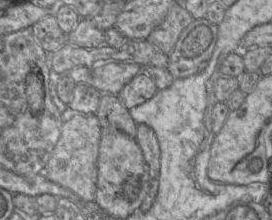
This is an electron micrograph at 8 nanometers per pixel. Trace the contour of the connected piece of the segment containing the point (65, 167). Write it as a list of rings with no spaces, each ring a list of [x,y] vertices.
[[[82,113],[63,122],[60,137],[40,174],[68,188],[85,202],[94,201],[97,192],[97,161],[103,129],[95,113]]]

